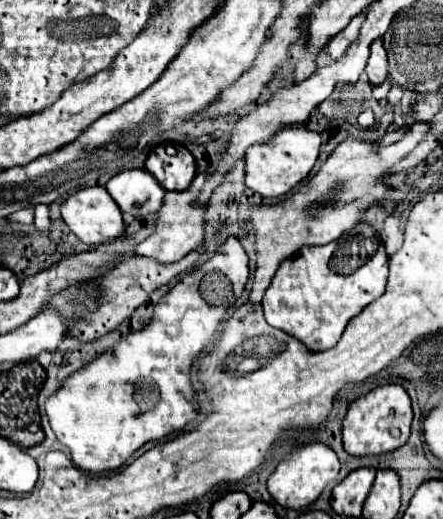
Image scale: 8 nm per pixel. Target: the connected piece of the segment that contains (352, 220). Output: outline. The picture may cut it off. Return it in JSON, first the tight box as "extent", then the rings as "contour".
{"extent":[248,123,426,303],"contour":[[[416,123],[400,143],[382,147],[378,153],[374,153],[372,143],[346,139],[332,151],[320,171],[310,177],[296,193],[274,205],[254,205],[250,223],[256,235],[258,261],[248,303],[262,301],[264,291],[268,289],[276,269],[284,259],[296,255],[306,245],[326,245],[336,241],[346,229],[352,229],[356,223],[360,223],[362,213],[370,209],[372,201],[380,199],[388,191],[388,185],[382,185],[384,171],[398,163],[408,151],[412,151],[426,131],[426,123]]]}

